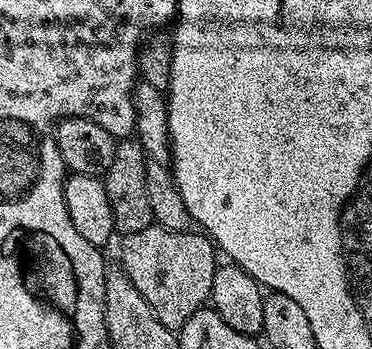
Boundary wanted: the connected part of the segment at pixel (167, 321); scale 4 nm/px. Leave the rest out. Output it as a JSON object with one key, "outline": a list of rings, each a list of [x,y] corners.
{"outline":[[[153,225],[142,229],[142,233],[123,236],[122,242],[119,266],[124,268],[126,277],[134,281],[138,293],[146,297],[146,305],[154,309],[154,317],[158,317],[166,329],[179,332],[180,327],[211,300],[218,266],[218,251],[211,238],[192,229],[171,231],[166,226]]]}

